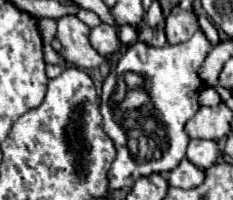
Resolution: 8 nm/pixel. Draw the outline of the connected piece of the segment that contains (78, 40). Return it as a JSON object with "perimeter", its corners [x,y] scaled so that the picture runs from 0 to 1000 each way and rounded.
{"perimeter":[[[270,80],[253,100],[245,190],[262,210],[262,290],[288,320],[339,340],[408,340],[433,320],[433,270],[382,220],[382,140],[322,80]]]}

